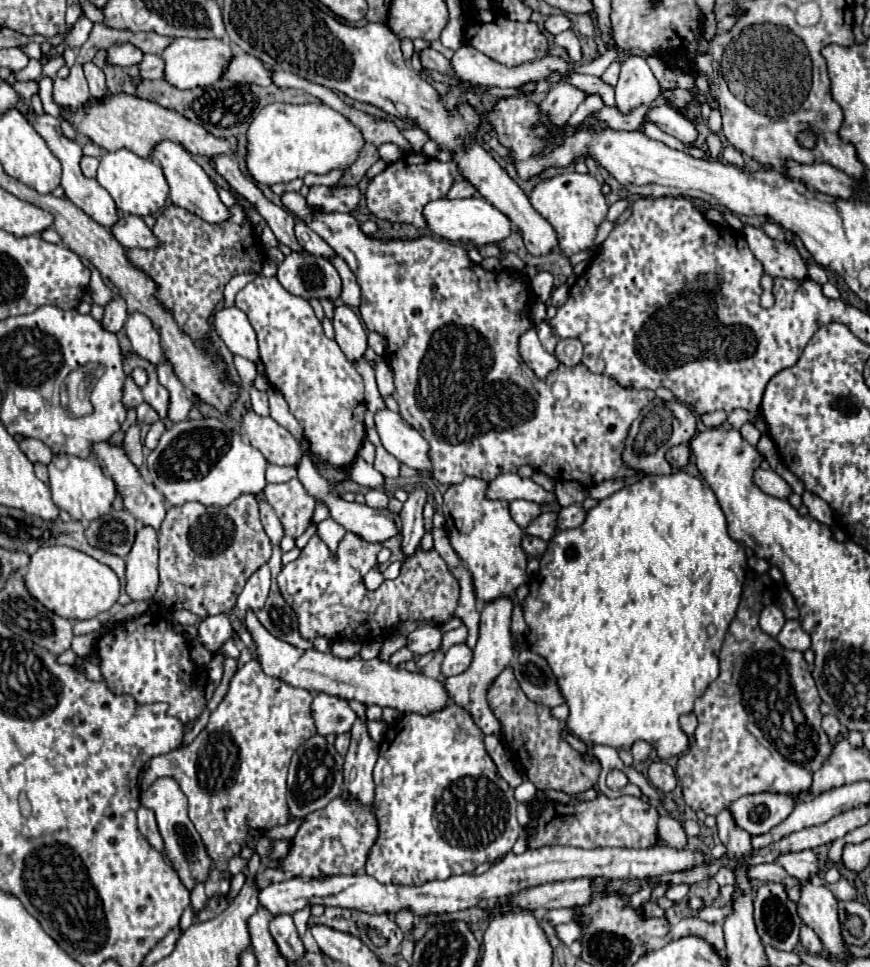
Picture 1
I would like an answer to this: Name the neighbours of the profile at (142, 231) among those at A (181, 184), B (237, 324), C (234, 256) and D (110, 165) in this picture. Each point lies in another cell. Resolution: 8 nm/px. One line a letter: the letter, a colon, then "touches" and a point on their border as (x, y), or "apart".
A: apart
B: apart
C: touches (152, 247)
D: touches (133, 214)

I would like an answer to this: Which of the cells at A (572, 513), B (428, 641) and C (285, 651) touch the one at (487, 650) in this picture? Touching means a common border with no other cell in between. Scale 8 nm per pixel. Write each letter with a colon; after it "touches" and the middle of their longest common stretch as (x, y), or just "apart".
A: apart
B: apart
C: touches (447, 690)

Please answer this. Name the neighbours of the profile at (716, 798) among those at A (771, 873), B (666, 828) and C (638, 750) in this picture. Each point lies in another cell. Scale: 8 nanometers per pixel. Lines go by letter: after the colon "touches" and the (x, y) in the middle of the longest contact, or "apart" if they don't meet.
A: apart
B: apart
C: apart

